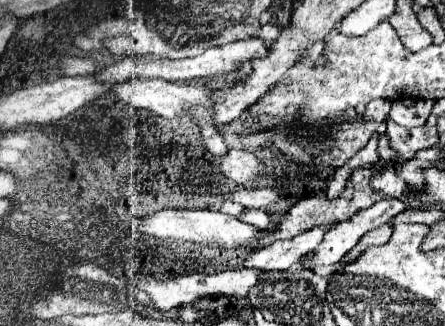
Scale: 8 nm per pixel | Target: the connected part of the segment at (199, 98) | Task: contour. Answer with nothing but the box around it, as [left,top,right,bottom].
[113,78,227,156]

